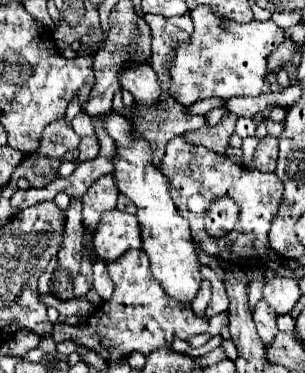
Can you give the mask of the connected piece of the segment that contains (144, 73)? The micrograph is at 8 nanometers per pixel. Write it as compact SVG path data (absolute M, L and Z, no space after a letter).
M145 63L139 67L131 67L131 71L123 71L123 89L131 91L135 103L143 107L153 107L161 103L161 83L155 71Z

